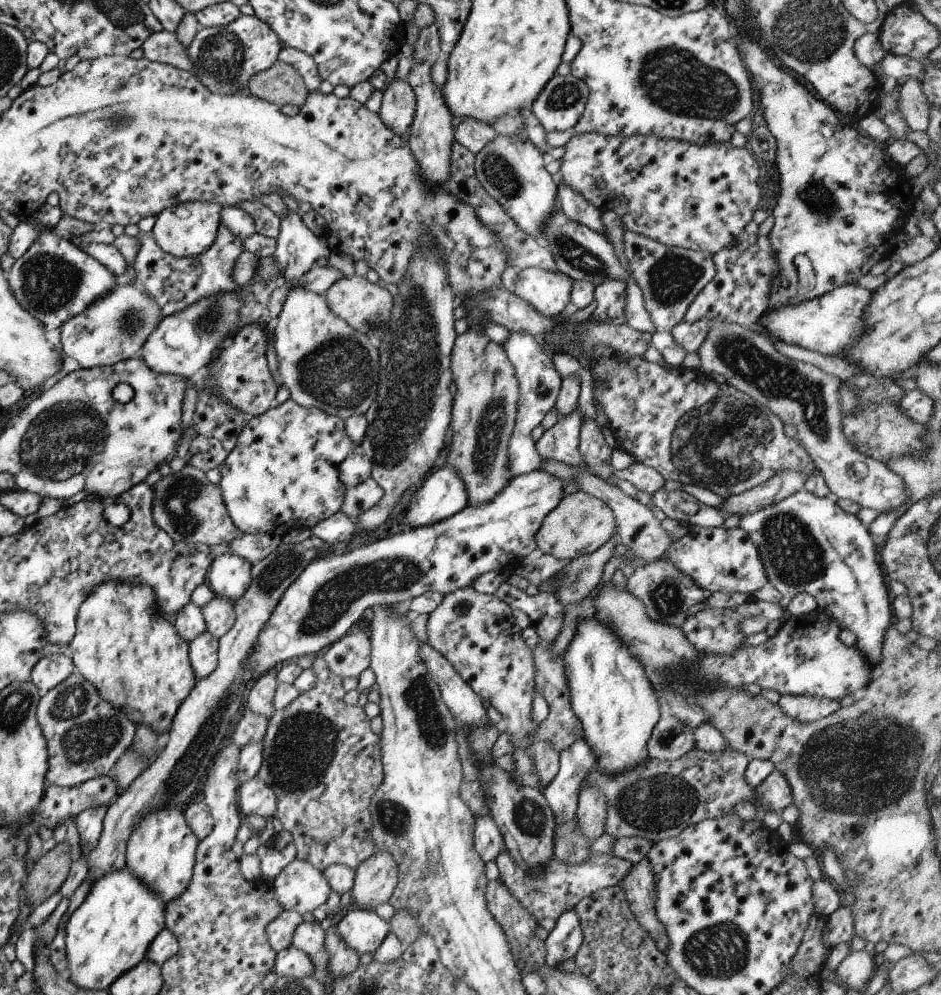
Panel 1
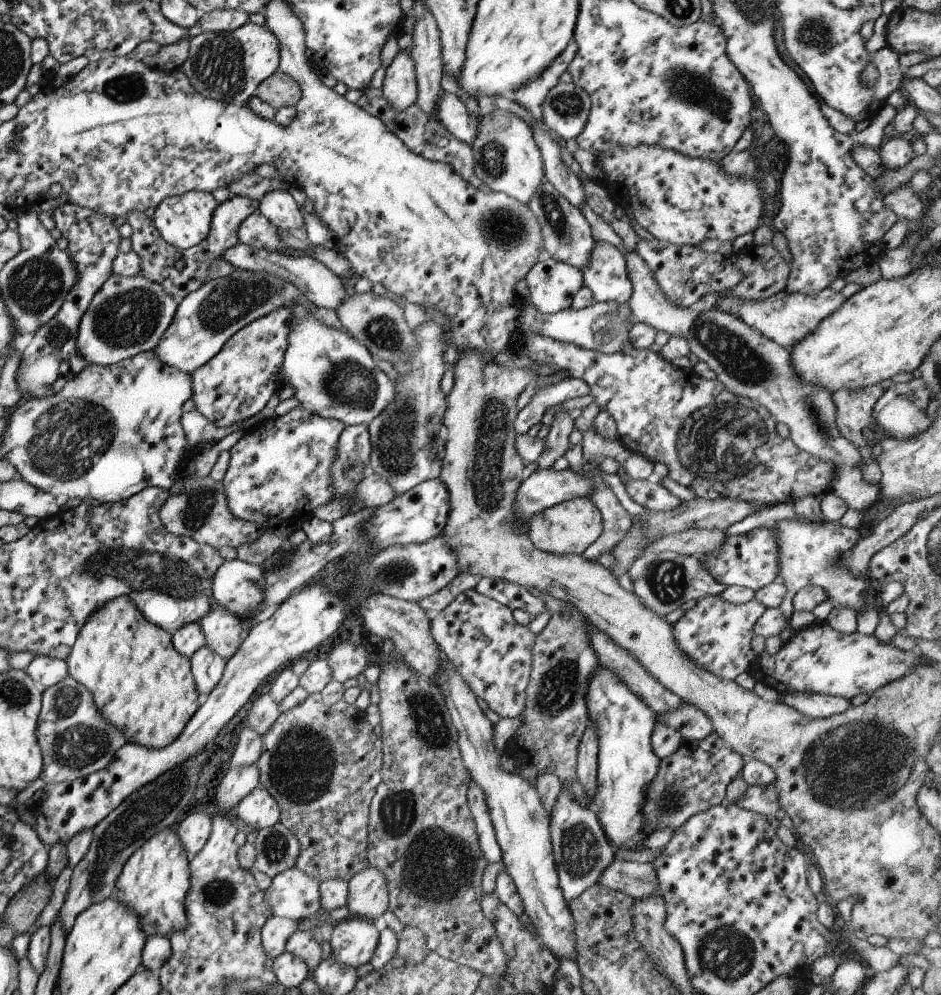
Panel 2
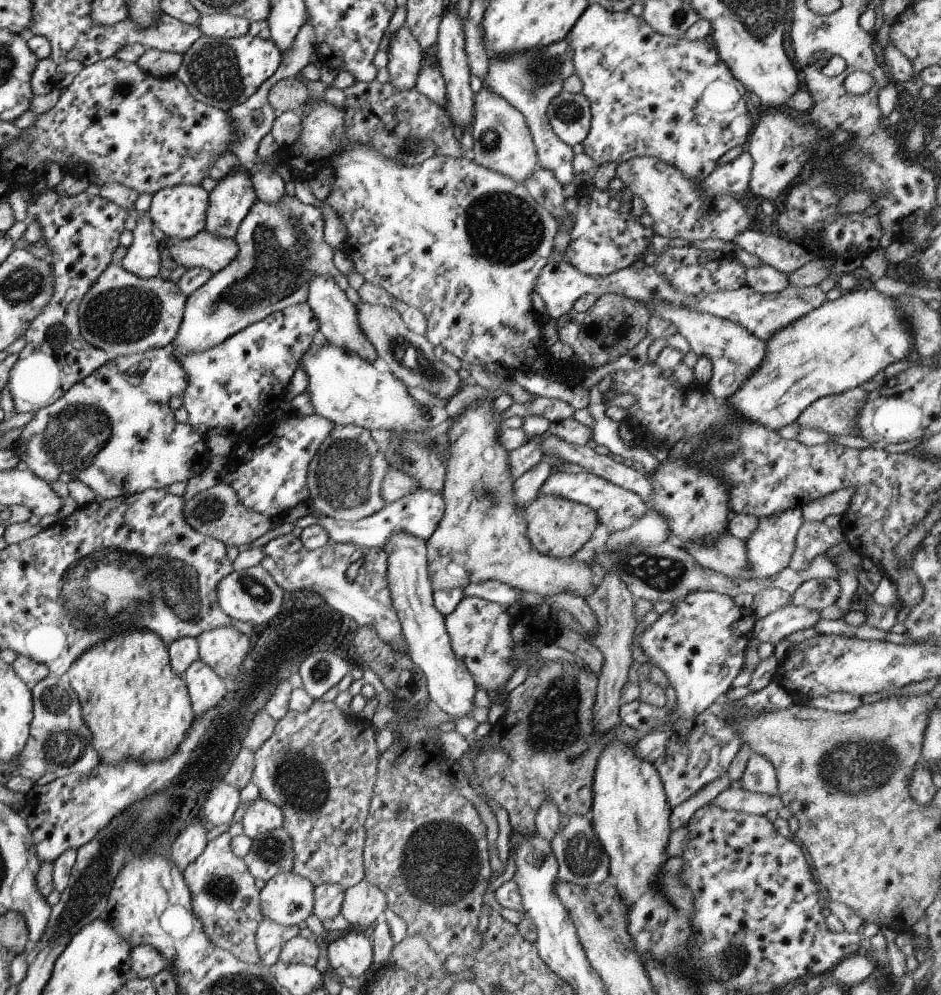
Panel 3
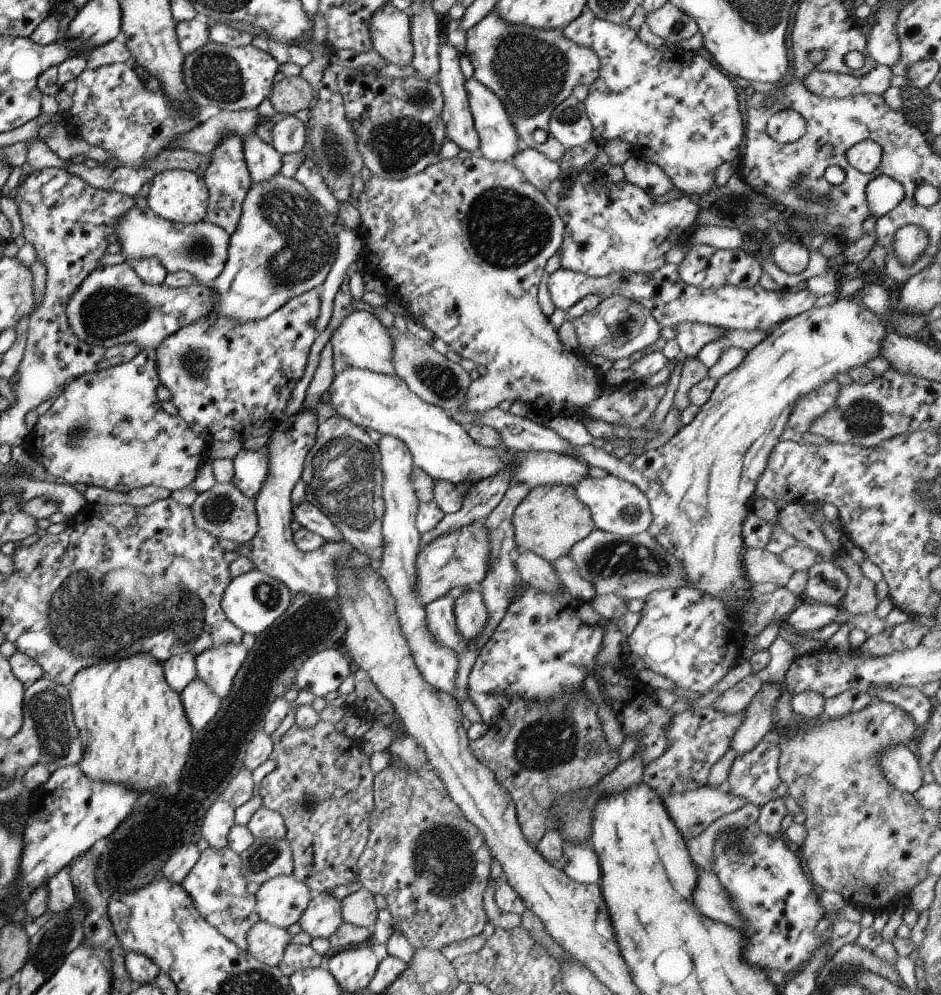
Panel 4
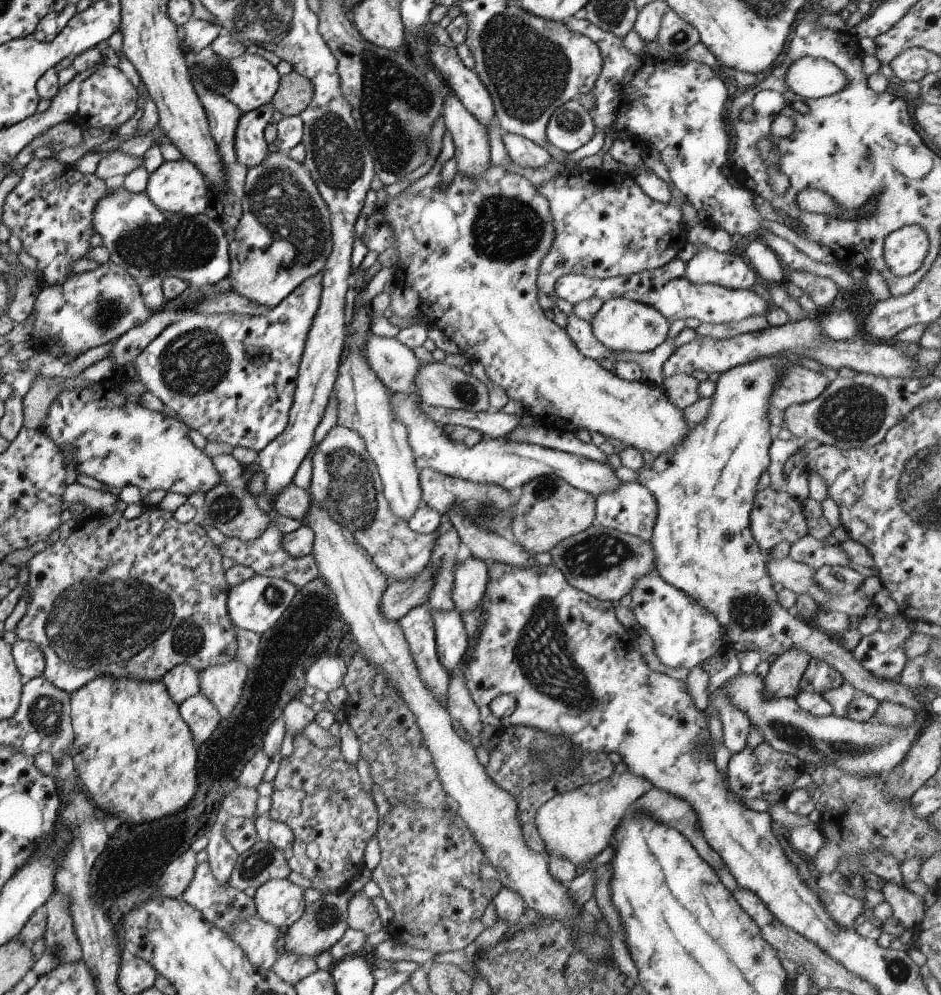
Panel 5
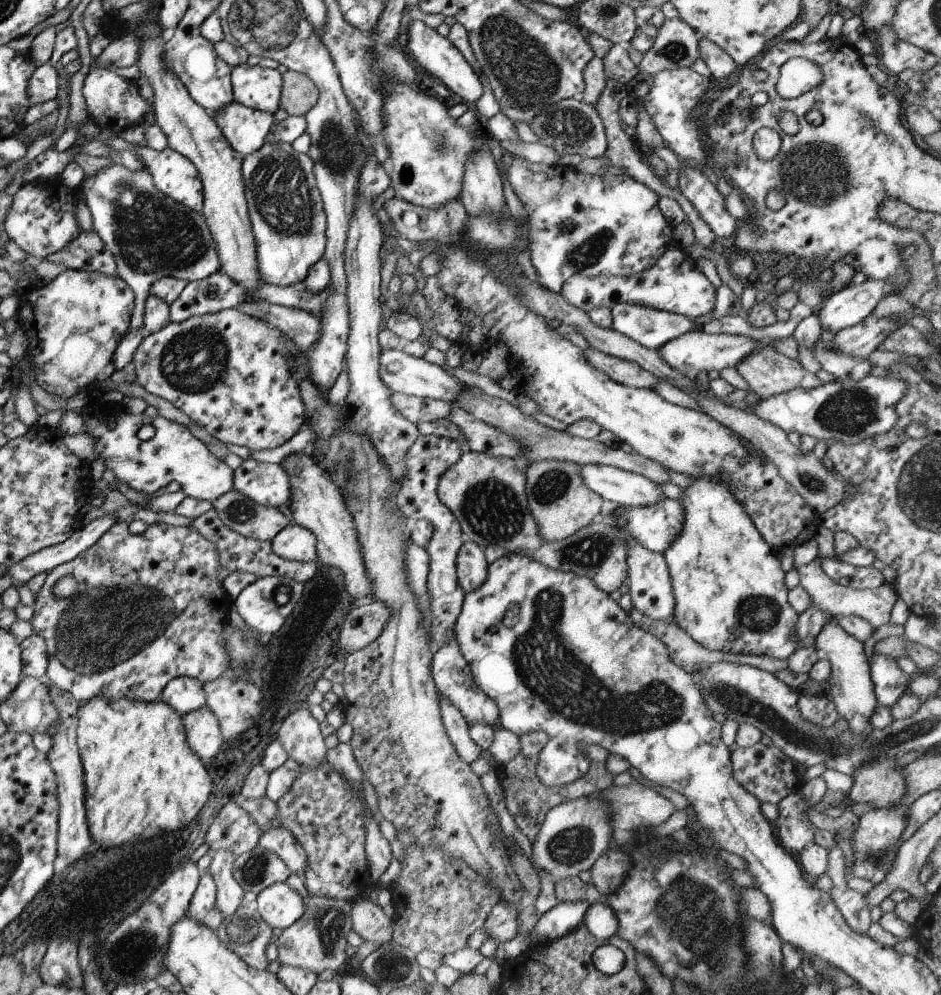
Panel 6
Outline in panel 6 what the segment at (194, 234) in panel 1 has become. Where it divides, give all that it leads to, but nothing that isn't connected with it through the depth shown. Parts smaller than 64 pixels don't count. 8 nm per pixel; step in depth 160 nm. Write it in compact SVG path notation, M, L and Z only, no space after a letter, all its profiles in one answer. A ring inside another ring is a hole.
M145 146L133 148L143 160L157 191L191 211L202 210L201 180L195 166L187 158L168 147L159 152Z

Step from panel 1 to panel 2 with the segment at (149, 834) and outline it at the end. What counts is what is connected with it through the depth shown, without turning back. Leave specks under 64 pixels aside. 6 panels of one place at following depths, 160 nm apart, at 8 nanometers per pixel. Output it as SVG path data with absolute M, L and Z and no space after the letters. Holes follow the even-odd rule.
M168 828L146 840L125 861L115 879L114 898L137 917L145 936L169 938L175 931L182 931L186 927L184 900L190 885L188 861L176 834Z

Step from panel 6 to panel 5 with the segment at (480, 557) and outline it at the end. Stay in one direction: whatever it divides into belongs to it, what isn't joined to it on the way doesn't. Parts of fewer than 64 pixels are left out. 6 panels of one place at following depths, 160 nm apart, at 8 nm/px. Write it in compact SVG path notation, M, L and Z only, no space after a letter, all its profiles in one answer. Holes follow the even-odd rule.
M472 555L454 567L451 599L459 614L475 609L481 601L487 583L486 568L486 562Z

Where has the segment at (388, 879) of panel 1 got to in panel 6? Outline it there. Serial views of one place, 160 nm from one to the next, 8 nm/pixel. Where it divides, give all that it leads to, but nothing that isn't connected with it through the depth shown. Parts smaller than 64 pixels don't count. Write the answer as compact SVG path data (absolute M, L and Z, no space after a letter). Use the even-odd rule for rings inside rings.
M359 900L352 904L350 920L352 932L364 942L383 945L392 941L393 919L387 918L379 906L369 900Z

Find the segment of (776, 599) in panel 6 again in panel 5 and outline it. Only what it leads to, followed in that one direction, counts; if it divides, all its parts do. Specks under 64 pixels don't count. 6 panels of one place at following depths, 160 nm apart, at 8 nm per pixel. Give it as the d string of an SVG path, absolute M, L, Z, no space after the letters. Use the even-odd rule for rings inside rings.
M799 354L759 356L753 362L725 370L714 383L714 394L711 396L712 401L704 420L699 424L692 424L689 434L685 434L677 446L655 456L648 466L643 462L637 470L633 470L637 482L649 490L657 508L650 541L653 564L662 581L685 596L693 598L697 604L701 604L701 608L705 608L717 618L717 622L721 624L721 638L729 644L729 654L757 650L760 656L772 659L783 654L785 650L797 648L807 652L810 658L823 660L833 666L842 680L855 689L856 694L871 696L879 703L893 702L911 709L916 714L923 704L913 689L907 688L899 681L891 682L873 676L857 663L851 652L845 651L837 644L835 637L821 632L812 624L803 623L792 610L785 610L777 604L776 594L771 588L772 582L765 572L766 555L755 546L749 530L753 498L757 492L759 477L767 470L768 449L774 438L769 432L771 422L767 418L767 402L785 370L801 366L798 363L803 357Z

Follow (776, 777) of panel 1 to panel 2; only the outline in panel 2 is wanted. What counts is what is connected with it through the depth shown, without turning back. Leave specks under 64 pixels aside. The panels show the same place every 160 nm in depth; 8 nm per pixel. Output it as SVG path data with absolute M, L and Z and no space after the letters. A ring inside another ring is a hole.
M773 784L766 787L747 785L745 792L736 798L734 805L768 818L772 817L780 808L777 791Z

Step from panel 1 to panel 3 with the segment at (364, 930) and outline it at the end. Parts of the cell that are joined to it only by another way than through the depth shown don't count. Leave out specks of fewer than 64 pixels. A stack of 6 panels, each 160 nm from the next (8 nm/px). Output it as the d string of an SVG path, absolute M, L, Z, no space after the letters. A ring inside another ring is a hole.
M357 932L332 936L325 952L329 968L339 979L365 975L372 963L370 940Z

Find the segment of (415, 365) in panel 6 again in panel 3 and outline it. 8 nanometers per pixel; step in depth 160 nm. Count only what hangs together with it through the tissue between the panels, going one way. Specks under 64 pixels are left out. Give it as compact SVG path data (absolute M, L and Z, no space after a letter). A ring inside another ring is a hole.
M313 277L309 281L306 298L318 322L318 331L325 342L334 347L341 347L344 351L356 354L363 360L373 363L378 356L373 345L363 336L357 320L356 306L347 300L345 293L337 287L332 278Z

